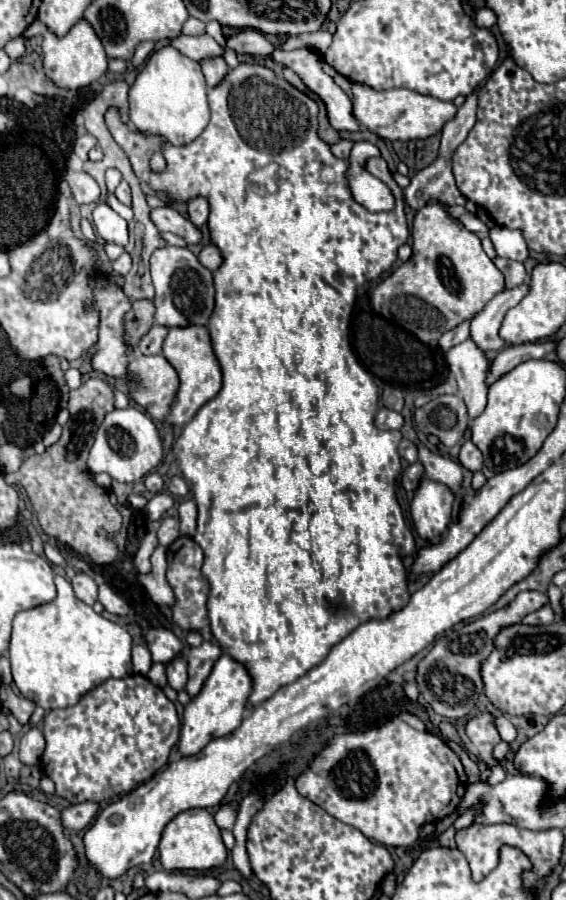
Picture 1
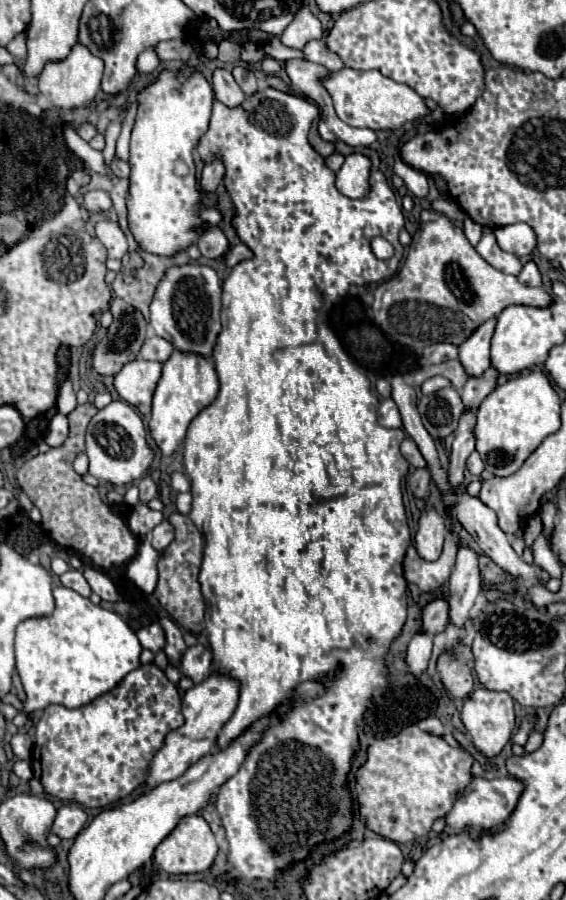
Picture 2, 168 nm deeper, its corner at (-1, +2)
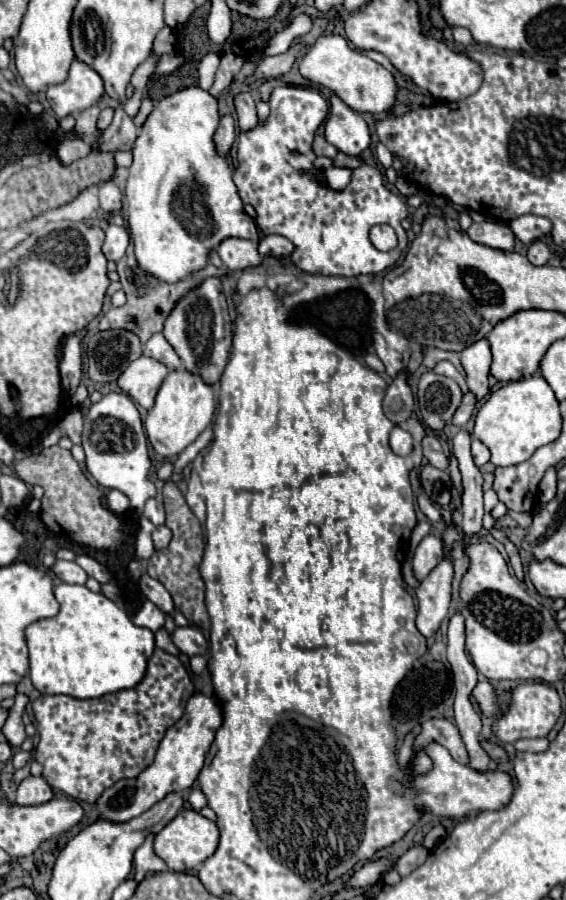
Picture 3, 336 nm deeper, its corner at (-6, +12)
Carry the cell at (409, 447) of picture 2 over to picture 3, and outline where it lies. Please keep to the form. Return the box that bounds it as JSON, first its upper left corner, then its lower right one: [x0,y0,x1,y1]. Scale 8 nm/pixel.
[422,436,450,470]

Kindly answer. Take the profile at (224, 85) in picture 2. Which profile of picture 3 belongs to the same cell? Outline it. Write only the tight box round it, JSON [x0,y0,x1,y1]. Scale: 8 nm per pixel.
[236,94,258,130]

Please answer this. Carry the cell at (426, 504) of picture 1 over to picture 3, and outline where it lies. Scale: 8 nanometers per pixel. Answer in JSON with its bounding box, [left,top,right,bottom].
[412,536,444,582]

